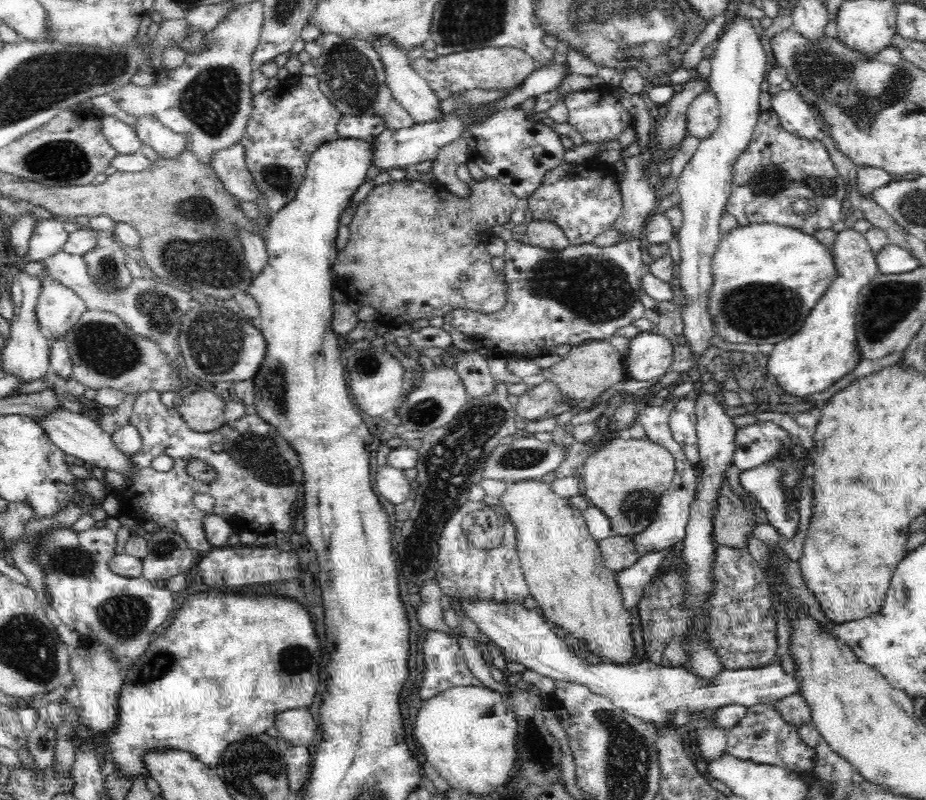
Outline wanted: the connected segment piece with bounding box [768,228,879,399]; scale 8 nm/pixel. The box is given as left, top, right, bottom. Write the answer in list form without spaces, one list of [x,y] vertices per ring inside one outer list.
[[[845,228],[836,234],[830,252],[835,263],[835,280],[828,284],[826,293],[820,296],[818,303],[812,308],[802,330],[777,343],[768,360],[768,372],[776,376],[776,382],[782,390],[800,399],[808,398],[816,392],[824,392],[854,370],[860,362],[855,310],[862,288],[879,274],[876,254],[870,248],[865,235],[853,228]]]

